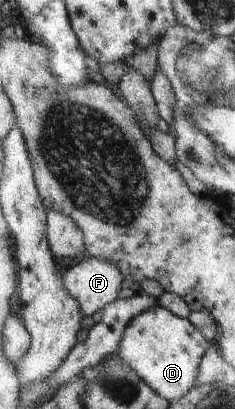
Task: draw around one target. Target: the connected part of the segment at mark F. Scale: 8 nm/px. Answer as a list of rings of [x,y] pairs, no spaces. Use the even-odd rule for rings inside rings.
[[[91,257],[65,272],[66,287],[82,303],[86,317],[116,303],[127,292],[122,288],[125,274],[106,259]]]

